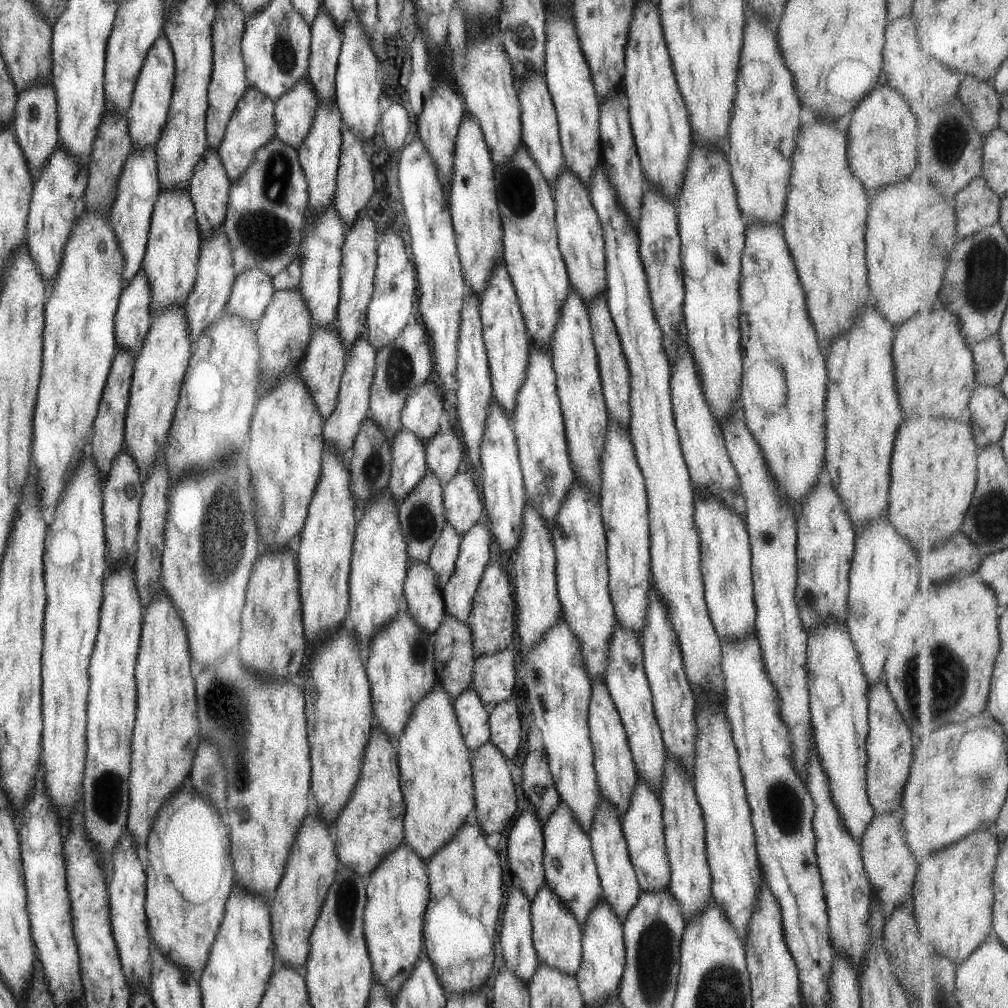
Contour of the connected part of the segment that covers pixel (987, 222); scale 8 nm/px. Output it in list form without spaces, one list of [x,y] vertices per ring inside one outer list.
[[[983,176],[973,180],[956,198],[959,240],[975,236],[1001,219],[1002,200],[989,188]]]

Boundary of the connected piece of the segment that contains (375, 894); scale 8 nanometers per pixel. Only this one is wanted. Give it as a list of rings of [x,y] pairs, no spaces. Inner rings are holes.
[[[401,841],[368,876],[365,894],[363,938],[371,960],[372,980],[383,984],[389,998],[394,1000],[423,950],[423,914],[428,903],[426,862],[407,846],[407,842]]]

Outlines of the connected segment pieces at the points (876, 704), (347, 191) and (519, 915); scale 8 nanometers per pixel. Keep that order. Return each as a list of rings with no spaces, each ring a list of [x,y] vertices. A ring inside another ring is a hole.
[[[882,678],[868,685],[866,738],[866,793],[875,814],[893,812],[899,808],[903,787],[909,776],[909,764],[914,740],[905,720],[899,716]]]
[[[349,128],[340,133],[340,137],[341,148],[338,156],[336,187],[332,203],[339,220],[343,222],[346,230],[349,230],[349,226],[355,222],[359,212],[367,210],[369,207],[369,197],[373,192],[373,168],[369,161],[369,151],[365,148],[366,145],[363,140],[359,140]]]
[[[511,887],[501,916],[499,946],[503,968],[511,970],[525,986],[533,978],[538,963],[531,934],[530,902],[519,888]]]

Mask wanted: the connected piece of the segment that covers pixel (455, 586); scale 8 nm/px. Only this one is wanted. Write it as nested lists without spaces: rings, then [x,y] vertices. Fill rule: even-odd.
[[[475,521],[475,524],[465,534],[461,535],[453,572],[442,588],[444,614],[452,616],[457,622],[463,622],[463,624],[467,622],[473,595],[477,590],[481,575],[487,566],[489,556],[491,556],[491,550],[489,550],[491,539],[490,530],[482,521]]]

